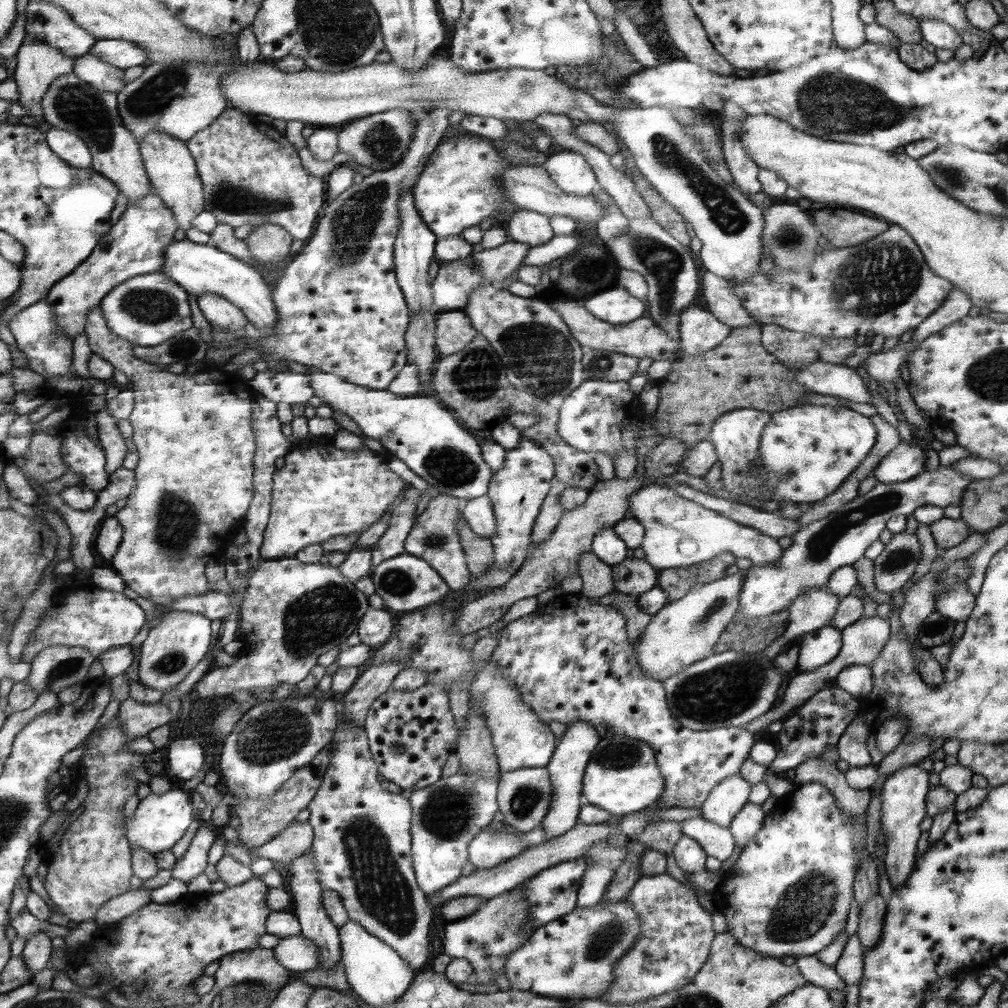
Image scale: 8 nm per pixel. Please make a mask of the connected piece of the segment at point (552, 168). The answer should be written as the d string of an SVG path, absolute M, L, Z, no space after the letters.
M559 150L549 155L542 166L556 186L567 194L587 196L595 191L595 172L584 155Z

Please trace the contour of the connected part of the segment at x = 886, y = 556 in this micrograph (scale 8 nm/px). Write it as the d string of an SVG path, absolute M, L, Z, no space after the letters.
M901 532L891 536L880 554L873 560L874 585L877 592L895 592L914 572L921 558L915 534Z

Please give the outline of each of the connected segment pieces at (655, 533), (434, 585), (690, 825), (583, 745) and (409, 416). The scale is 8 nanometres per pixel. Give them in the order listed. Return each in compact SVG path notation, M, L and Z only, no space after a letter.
M658 483L643 485L637 487L626 501L632 519L645 528L644 541L640 546L644 560L657 570L696 565L722 552L730 552L735 558L748 558L753 565L763 566L780 557L781 547L777 541L680 497L673 487Z
M401 553L383 560L373 567L369 577L376 586L374 593L384 602L384 608L395 610L398 613L406 613L436 603L449 592L447 583L436 573L436 570L416 555Z
M697 816L697 818L681 821L680 831L683 836L698 842L706 852L706 856L713 856L719 862L727 860L733 852L733 837L728 827L717 826Z
M575 721L566 725L561 741L549 758L549 764L544 768L549 773L549 785L552 790L552 801L549 812L541 822L544 838L551 840L568 832L578 822L580 807L583 805L582 786L585 766L588 765L592 752L600 742L600 736L594 726L587 721Z
M315 367L300 371L310 377L310 387L323 405L351 418L362 434L377 440L389 455L399 458L438 493L467 501L486 494L492 473L481 458L480 445L439 401L418 395L400 397L387 389L360 387Z

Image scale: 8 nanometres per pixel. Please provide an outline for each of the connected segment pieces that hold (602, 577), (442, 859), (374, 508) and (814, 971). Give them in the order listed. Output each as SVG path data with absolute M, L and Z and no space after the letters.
M583 551L577 559L578 576L582 580L580 594L596 601L614 588L612 568L591 551Z
M457 770L451 777L411 793L408 802L412 806L412 869L417 886L428 898L433 898L463 875L469 842L499 810L496 802L499 775L497 770L495 777L481 779L467 777Z
M333 436L322 437L312 446L290 449L284 465L272 474L270 513L260 559L293 558L295 553L333 536L363 532L379 520L395 502L403 480L391 472L367 447L346 451L333 447Z
M816 955L795 957L794 965L803 978L813 986L824 987L825 990L837 989L845 992L845 984L838 977L835 969L832 966L821 964Z

